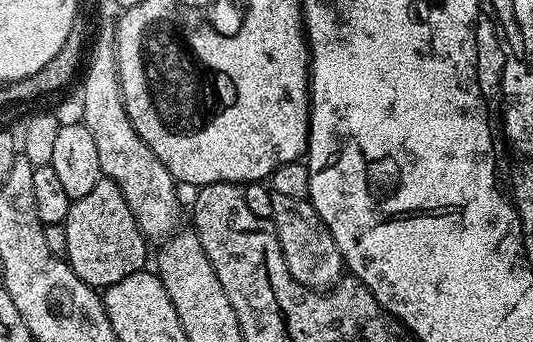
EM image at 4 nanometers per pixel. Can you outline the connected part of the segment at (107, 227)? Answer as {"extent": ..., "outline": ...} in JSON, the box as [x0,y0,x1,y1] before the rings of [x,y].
{"extent":[64,178,148,289],"outline":[[[101,178],[86,197],[74,199],[64,218],[66,229],[66,261],[72,267],[73,273],[86,285],[103,289],[122,281],[122,277],[130,277],[134,273],[145,270],[148,259],[148,247],[142,232],[138,229],[138,221],[134,213],[130,213],[130,205],[126,205],[126,197],[122,197],[122,189],[114,185],[114,181]]]}

